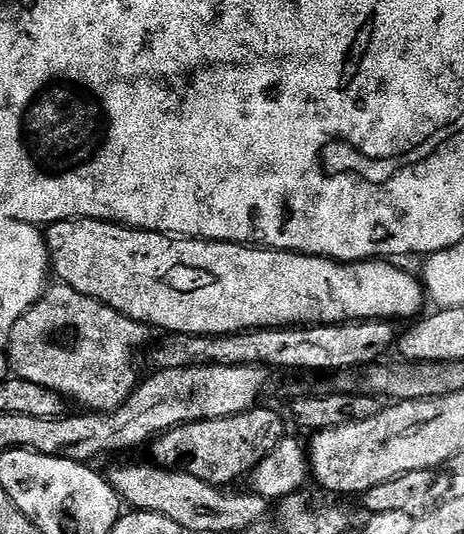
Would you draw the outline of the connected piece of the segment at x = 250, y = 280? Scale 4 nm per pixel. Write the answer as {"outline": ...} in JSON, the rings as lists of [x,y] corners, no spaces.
{"outline":[[[96,218],[55,222],[46,227],[45,237],[47,251],[51,253],[50,269],[60,283],[129,316],[134,322],[142,322],[148,328],[156,326],[167,334],[218,336],[312,324],[333,326],[348,320],[414,319],[424,313],[422,281],[391,260],[341,263],[333,258],[317,258],[314,254],[296,254],[290,250],[269,250],[238,242],[204,242],[202,238],[133,230]]]}

